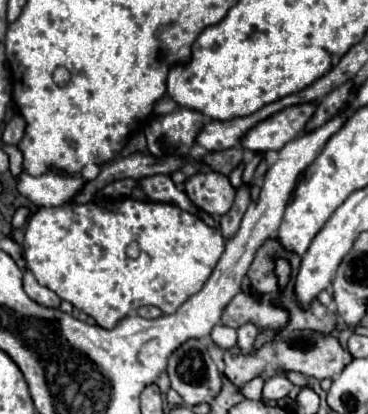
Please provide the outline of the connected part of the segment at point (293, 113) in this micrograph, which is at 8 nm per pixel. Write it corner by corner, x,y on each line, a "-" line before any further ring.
305,102
297,106
289,106
261,124
253,126
241,140
241,146
245,150
253,152
265,152
265,150
281,150
287,142
291,142
295,136
299,136
307,124
307,120
313,116
317,104

